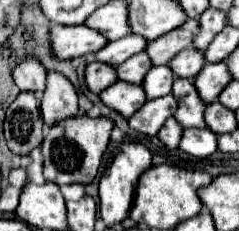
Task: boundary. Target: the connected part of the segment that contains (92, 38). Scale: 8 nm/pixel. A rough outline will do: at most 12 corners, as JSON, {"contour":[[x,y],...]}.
{"contour":[[53,25],[57,59],[75,59],[109,41],[87,25]]}

